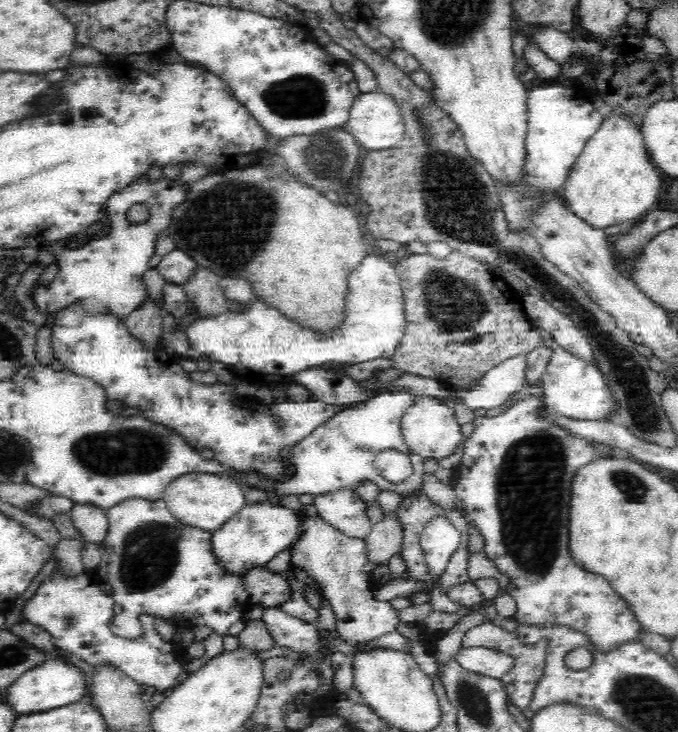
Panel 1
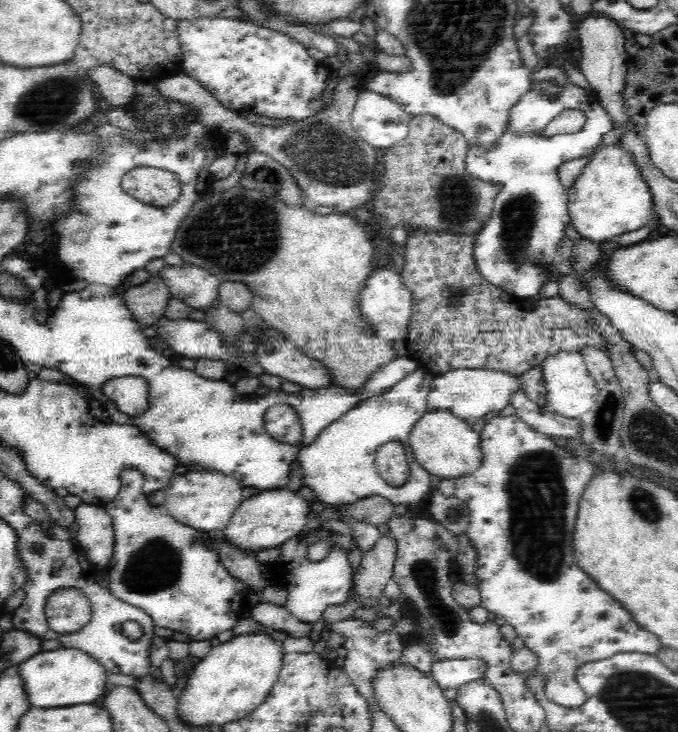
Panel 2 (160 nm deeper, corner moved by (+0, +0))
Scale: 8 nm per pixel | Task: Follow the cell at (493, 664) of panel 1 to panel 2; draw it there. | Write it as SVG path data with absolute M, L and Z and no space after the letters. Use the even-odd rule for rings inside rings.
M451 658L436 661L430 670L442 690L454 689L465 682L483 678L488 670L488 662L474 658Z

